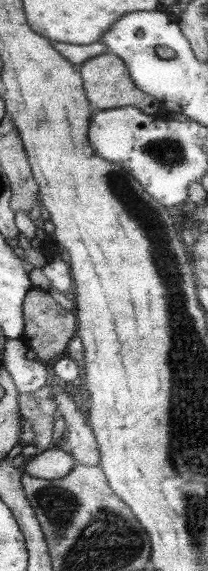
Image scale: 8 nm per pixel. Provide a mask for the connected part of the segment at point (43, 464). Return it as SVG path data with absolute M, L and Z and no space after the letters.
M53 447L25 460L22 470L41 479L55 480L68 476L77 464L74 455Z

